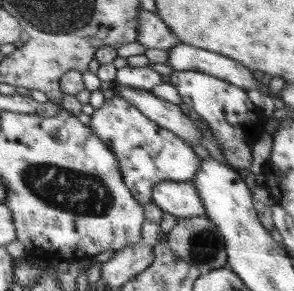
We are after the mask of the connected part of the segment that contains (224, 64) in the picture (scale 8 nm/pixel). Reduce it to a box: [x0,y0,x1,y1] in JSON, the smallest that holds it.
[166,42,268,94]

